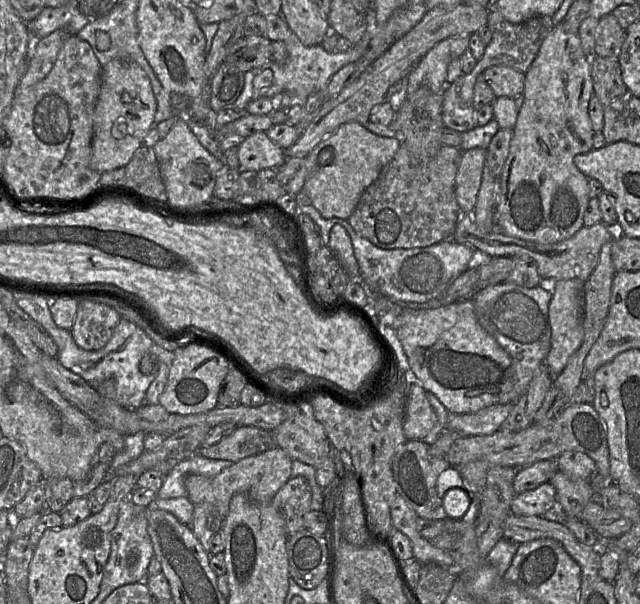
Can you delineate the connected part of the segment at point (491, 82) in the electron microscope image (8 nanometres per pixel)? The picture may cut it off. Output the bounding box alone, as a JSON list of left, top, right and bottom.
[482,66,525,98]

